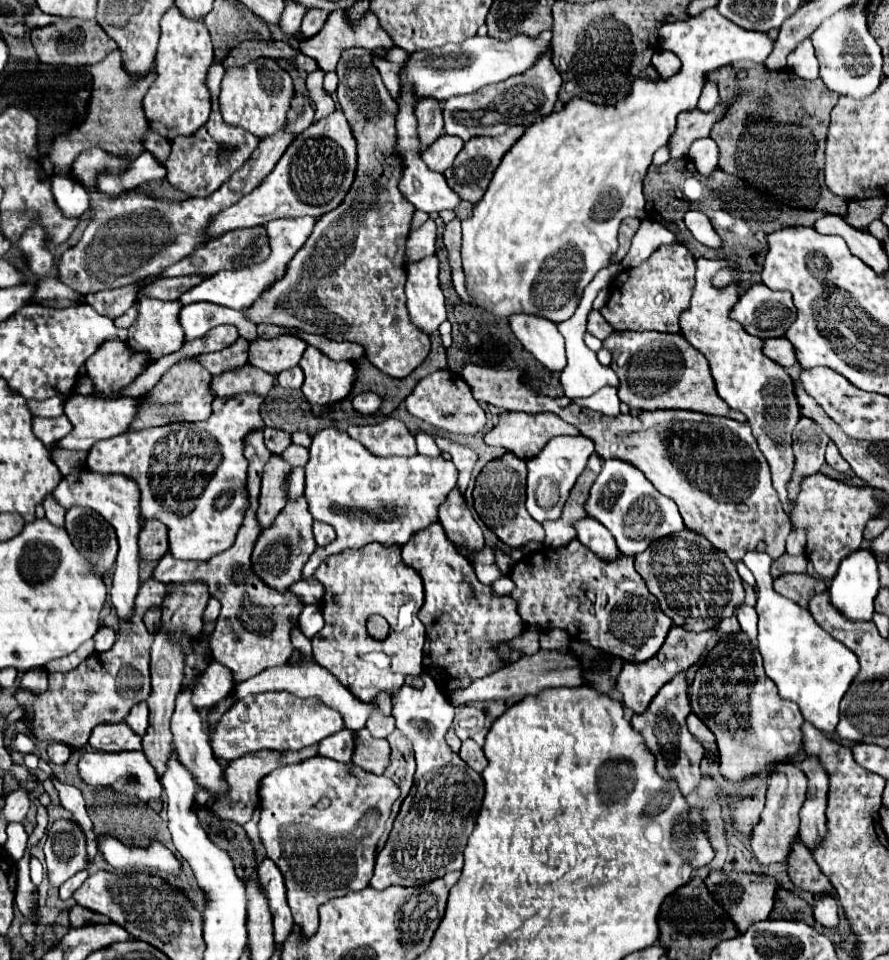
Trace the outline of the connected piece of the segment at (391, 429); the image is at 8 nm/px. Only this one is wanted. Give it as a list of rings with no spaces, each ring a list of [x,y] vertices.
[[[385,419],[377,425],[349,425],[347,433],[361,441],[373,455],[415,455],[415,437],[399,419]]]

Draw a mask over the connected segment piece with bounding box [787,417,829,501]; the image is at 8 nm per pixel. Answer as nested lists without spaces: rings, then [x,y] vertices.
[[[807,417],[799,419],[799,423],[793,429],[795,467],[793,467],[793,475],[787,483],[787,493],[789,493],[791,501],[797,497],[803,479],[819,473],[821,465],[825,463],[827,443],[829,443],[829,437],[817,423],[809,421]]]

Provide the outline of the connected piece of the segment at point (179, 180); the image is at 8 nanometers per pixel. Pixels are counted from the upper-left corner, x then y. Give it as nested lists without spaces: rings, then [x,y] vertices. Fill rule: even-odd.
[[[213,63],[207,73],[207,85],[211,91],[211,115],[209,121],[193,135],[193,137],[177,137],[171,141],[171,155],[167,161],[167,181],[189,193],[191,197],[209,197],[213,191],[217,191],[253,153],[253,149],[259,145],[259,137],[241,129],[231,127],[223,121],[219,111],[219,85],[223,79],[223,65]]]

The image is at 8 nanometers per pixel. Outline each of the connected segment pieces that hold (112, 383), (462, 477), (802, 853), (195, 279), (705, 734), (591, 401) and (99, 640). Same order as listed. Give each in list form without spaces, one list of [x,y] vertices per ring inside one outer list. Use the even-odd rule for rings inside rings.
[[[109,339],[99,345],[93,357],[87,359],[87,373],[95,383],[97,397],[119,399],[119,391],[127,387],[145,369],[145,353],[131,353],[119,339]]]
[[[435,437],[435,443],[441,451],[451,453],[455,467],[459,469],[459,489],[465,491],[467,483],[469,483],[469,477],[471,477],[471,471],[473,471],[473,465],[477,461],[477,453],[473,449],[469,449],[465,445],[459,445],[459,443],[455,443],[451,439],[445,439],[445,437]]]
[[[803,843],[793,845],[793,853],[797,855],[797,863],[789,863],[789,877],[797,887],[803,887],[811,893],[829,893],[831,883],[823,879],[823,873],[817,869],[811,851]],[[809,855],[809,859],[807,859]]]
[[[187,275],[187,277],[175,277],[175,279],[157,279],[155,283],[147,285],[139,295],[149,293],[151,297],[161,297],[163,301],[175,301],[191,287],[199,285],[203,281],[201,275]]]
[[[691,713],[691,715],[687,717],[687,727],[689,727],[691,735],[693,735],[697,741],[701,741],[701,743],[715,743],[713,733],[707,729],[705,723],[699,721],[699,717],[697,717],[695,713]]]
[[[603,387],[601,391],[597,391],[595,395],[587,398],[575,398],[575,401],[579,405],[585,405],[593,411],[599,411],[599,413],[607,413],[611,417],[619,415],[619,397],[617,397],[617,389],[615,387]]]
[[[101,627],[95,635],[95,649],[103,653],[103,651],[109,651],[113,643],[115,643],[115,631],[111,627]]]

